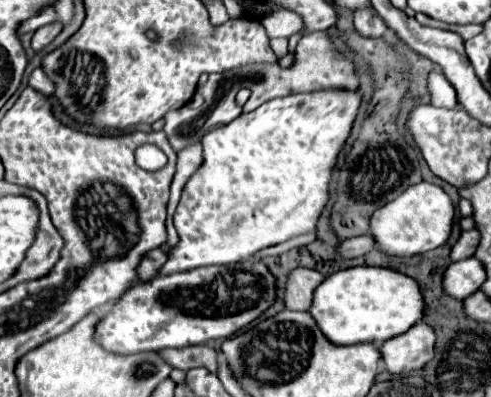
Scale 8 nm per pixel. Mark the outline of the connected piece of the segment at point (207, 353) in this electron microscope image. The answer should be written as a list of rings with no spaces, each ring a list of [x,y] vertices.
[[[199,344],[199,346],[185,346],[185,348],[165,348],[161,350],[161,356],[167,364],[179,370],[191,370],[191,368],[207,368],[209,372],[217,372],[217,352],[211,346]]]

